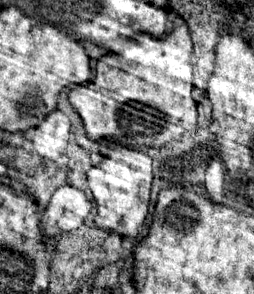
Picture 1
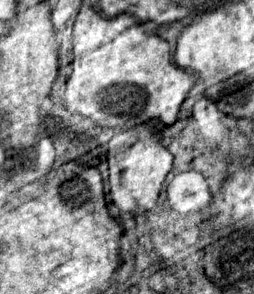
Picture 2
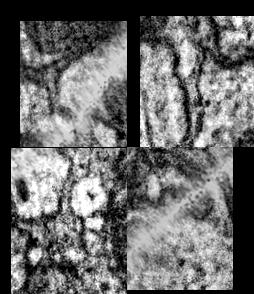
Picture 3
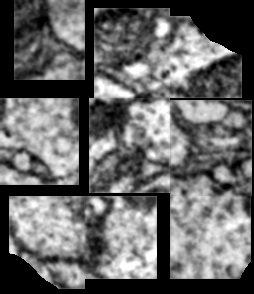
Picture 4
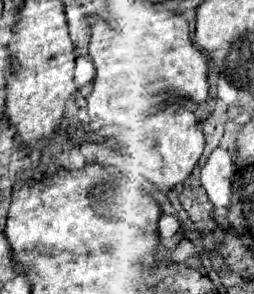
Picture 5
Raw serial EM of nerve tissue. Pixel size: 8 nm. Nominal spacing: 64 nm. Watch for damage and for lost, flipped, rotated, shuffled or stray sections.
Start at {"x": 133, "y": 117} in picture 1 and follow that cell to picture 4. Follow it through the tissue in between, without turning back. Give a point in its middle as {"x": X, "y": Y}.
{"x": 53, "y": 111}

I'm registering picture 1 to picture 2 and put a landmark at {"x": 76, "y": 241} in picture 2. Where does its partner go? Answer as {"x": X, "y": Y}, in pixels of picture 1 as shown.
{"x": 178, "y": 262}

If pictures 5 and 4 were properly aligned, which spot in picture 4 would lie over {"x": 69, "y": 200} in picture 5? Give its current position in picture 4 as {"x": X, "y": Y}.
{"x": 124, "y": 225}

